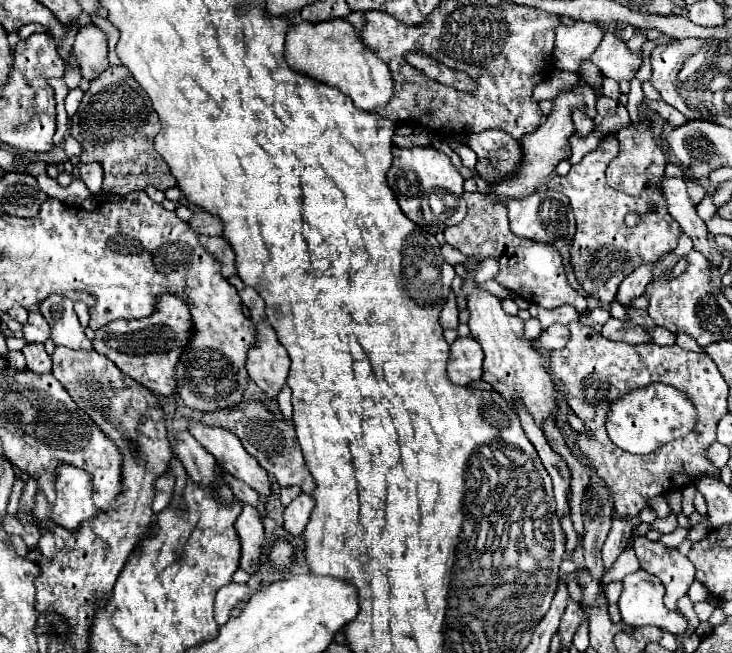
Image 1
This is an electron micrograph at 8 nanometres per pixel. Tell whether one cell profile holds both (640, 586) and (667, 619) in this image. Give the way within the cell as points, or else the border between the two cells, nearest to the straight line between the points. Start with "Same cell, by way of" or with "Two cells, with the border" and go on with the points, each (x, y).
Same cell, by way of (654, 614)

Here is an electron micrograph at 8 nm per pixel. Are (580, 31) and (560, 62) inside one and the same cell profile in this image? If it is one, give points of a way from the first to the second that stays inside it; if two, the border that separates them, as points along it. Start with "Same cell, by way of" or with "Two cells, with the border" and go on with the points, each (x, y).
Same cell, by way of (577, 50)

